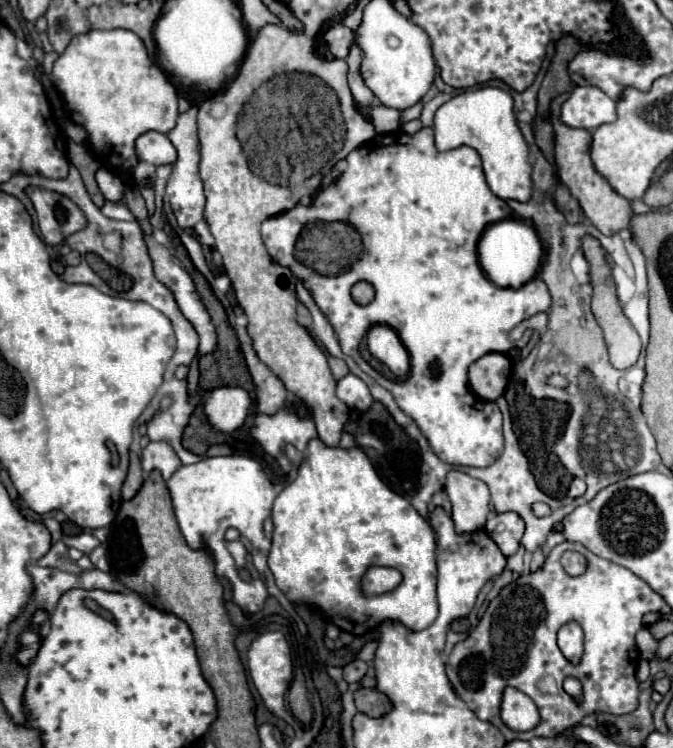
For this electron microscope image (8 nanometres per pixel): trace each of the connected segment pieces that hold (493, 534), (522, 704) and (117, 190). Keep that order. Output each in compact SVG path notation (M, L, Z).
M491 513L485 531L501 549L501 553L505 557L511 557L519 549L525 525L517 513Z
M507 687L501 705L501 719L513 731L531 731L539 725L541 717L535 709L535 703L525 695L519 693L515 687Z
M103 167L97 169L95 179L97 179L98 187L107 201L117 203L123 197L123 183L109 169L103 169Z

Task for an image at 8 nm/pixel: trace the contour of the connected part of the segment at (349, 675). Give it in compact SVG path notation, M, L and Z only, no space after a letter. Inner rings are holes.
M355 659L343 667L343 679L347 683L359 683L367 673L367 663L361 659Z

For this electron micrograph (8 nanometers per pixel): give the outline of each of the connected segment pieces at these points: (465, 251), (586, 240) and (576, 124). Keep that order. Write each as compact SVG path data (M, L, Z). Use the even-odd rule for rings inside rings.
M425 127L415 135L377 135L345 157L345 167L337 181L321 189L311 205L295 205L291 211L269 217L261 225L261 235L271 259L281 267L287 267L293 277L303 281L317 307L333 325L343 353L353 357L363 371L365 359L359 353L359 343L367 331L373 325L389 325L397 331L411 355L411 373L403 381L391 381L391 385L385 389L395 397L401 411L417 423L433 453L441 461L455 467L489 467L503 451L501 411L495 407L495 403L483 401L469 391L469 365L485 353L513 349L515 341L509 339L509 331L535 313L547 311L551 305L549 291L541 279L531 279L519 289L503 289L489 281L479 267L477 241L483 229L509 215L511 211L507 203L495 197L487 187L479 153L475 153L471 147L441 153L435 147L433 129ZM317 219L347 221L361 233L363 255L347 273L323 277L293 257L301 227ZM357 281L369 281L375 287L375 299L369 305L357 305L351 299L351 287Z
M585 235L583 237L583 253L585 253L585 259L589 261L589 277L591 277L591 287L593 287L593 295L591 295L591 311L599 323L599 327L603 329L603 337L605 337L605 343L609 347L609 357L611 357L611 365L615 369L629 369L637 363L637 357L639 357L639 351L641 351L641 341L639 341L639 335L635 333L633 325L627 321L627 317L623 317L623 309L619 305L619 299L615 295L615 283L613 283L613 277L611 277L611 267L607 265L605 261L605 253L603 253L603 247L601 243L595 239L595 237L589 237Z
M577 87L561 105L561 121L573 129L595 131L615 117L615 101L595 87Z

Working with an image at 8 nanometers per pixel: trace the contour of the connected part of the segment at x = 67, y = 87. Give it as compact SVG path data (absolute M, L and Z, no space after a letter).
M127 29L89 31L79 37L73 37L67 49L55 61L51 79L55 87L63 93L71 123L79 123L87 129L91 149L101 159L101 163L105 159L113 165L125 167L129 173L133 173L139 163L135 157L135 139L145 131L169 133L175 127L175 121L179 117L177 88L149 59L143 41Z

